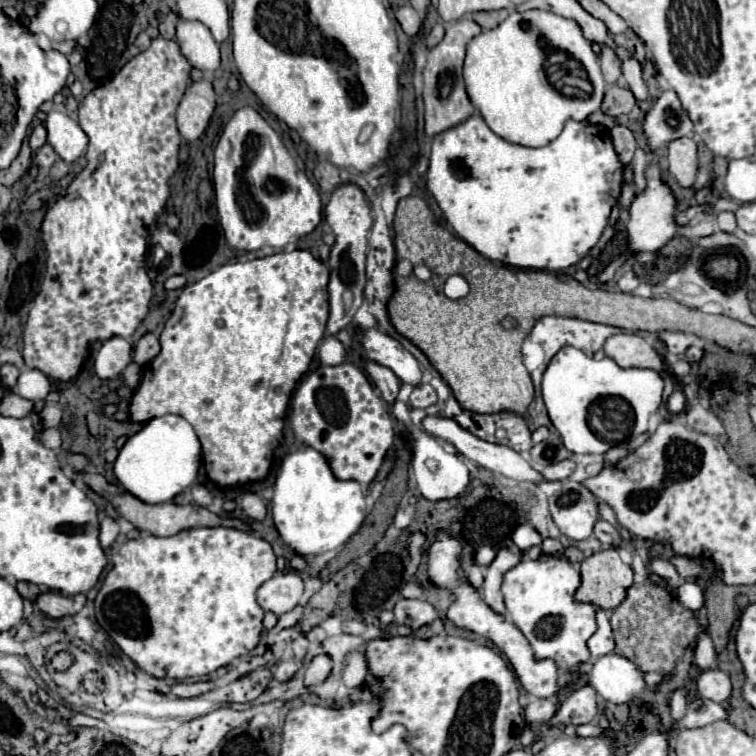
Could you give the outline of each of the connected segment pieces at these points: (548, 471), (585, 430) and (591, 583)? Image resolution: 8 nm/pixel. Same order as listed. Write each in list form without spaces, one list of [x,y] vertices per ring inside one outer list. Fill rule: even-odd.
[[[570,459],[570,461],[560,461],[560,463],[554,463],[554,465],[548,465],[544,471],[542,471],[542,477],[546,481],[564,481],[572,475],[576,463]]]
[[[562,347],[542,379],[548,417],[562,435],[564,447],[576,455],[606,453],[646,433],[650,415],[662,403],[662,389],[662,377],[652,369],[622,369],[610,357],[598,361],[574,347]]]
[[[606,549],[606,551],[598,551],[594,555],[590,555],[588,559],[582,561],[582,585],[576,591],[576,601],[584,601],[584,603],[594,603],[602,609],[614,609],[618,607],[624,599],[626,599],[626,591],[632,585],[632,567],[628,563],[624,563],[618,555],[618,551],[614,549]]]

